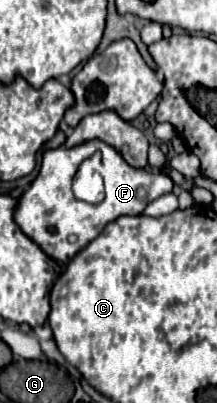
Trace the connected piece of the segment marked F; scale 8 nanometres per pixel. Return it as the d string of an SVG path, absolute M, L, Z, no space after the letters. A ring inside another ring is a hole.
M88 141L78 147L58 147L44 153L40 173L30 189L22 195L16 207L16 223L18 227L54 261L68 263L76 253L80 253L92 239L100 235L100 231L114 219L122 215L142 215L148 203L170 193L174 189L174 181L168 175L150 175L144 169L130 167L122 155L106 145L104 141ZM96 151L102 153L102 181L104 181L104 199L96 205L80 201L72 193L72 181L82 161L90 159Z

